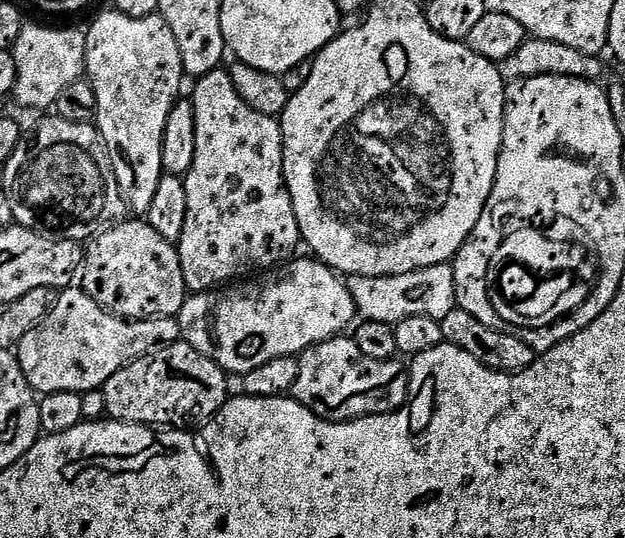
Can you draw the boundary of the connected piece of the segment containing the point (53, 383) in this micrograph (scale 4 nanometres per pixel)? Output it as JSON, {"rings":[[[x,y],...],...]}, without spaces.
{"rings":[[[63,289],[58,292],[49,314],[32,331],[25,333],[17,348],[17,358],[29,385],[40,396],[62,391],[98,392],[107,384],[109,377],[113,377],[113,373],[120,371],[125,364],[141,358],[142,355],[149,355],[160,347],[178,343],[180,339],[178,318],[121,319],[117,315],[110,315],[81,289]]]}

